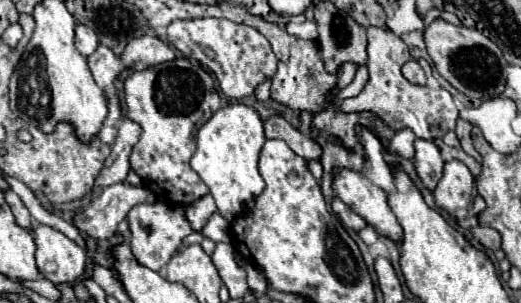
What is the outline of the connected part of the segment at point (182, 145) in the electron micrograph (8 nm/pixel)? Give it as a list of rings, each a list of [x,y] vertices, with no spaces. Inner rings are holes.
[[[173,59],[169,63],[161,63],[139,71],[139,75],[129,75],[125,79],[125,103],[127,103],[127,117],[137,121],[143,129],[139,143],[133,147],[131,153],[131,167],[143,179],[143,185],[163,203],[187,207],[193,201],[207,195],[207,185],[191,171],[189,159],[195,153],[195,135],[199,127],[221,107],[215,95],[215,81],[213,77],[199,65],[191,63],[189,59]]]

